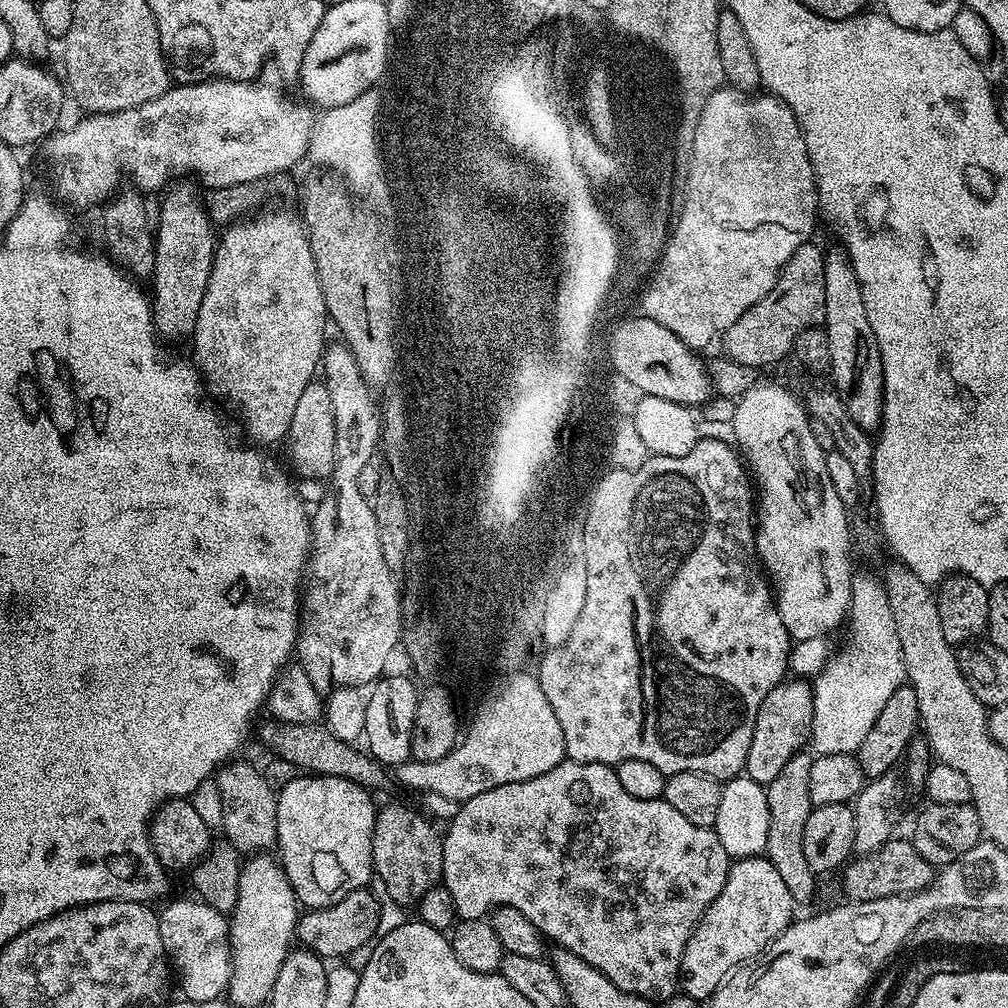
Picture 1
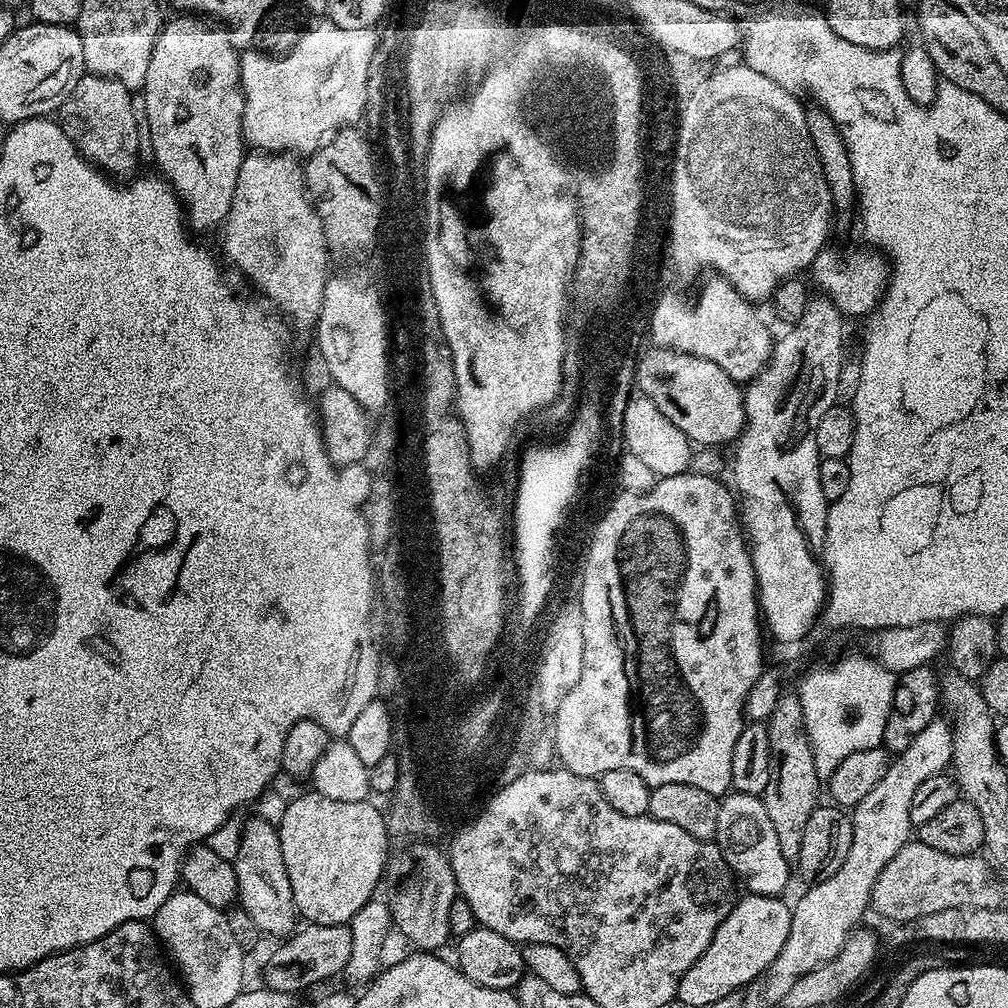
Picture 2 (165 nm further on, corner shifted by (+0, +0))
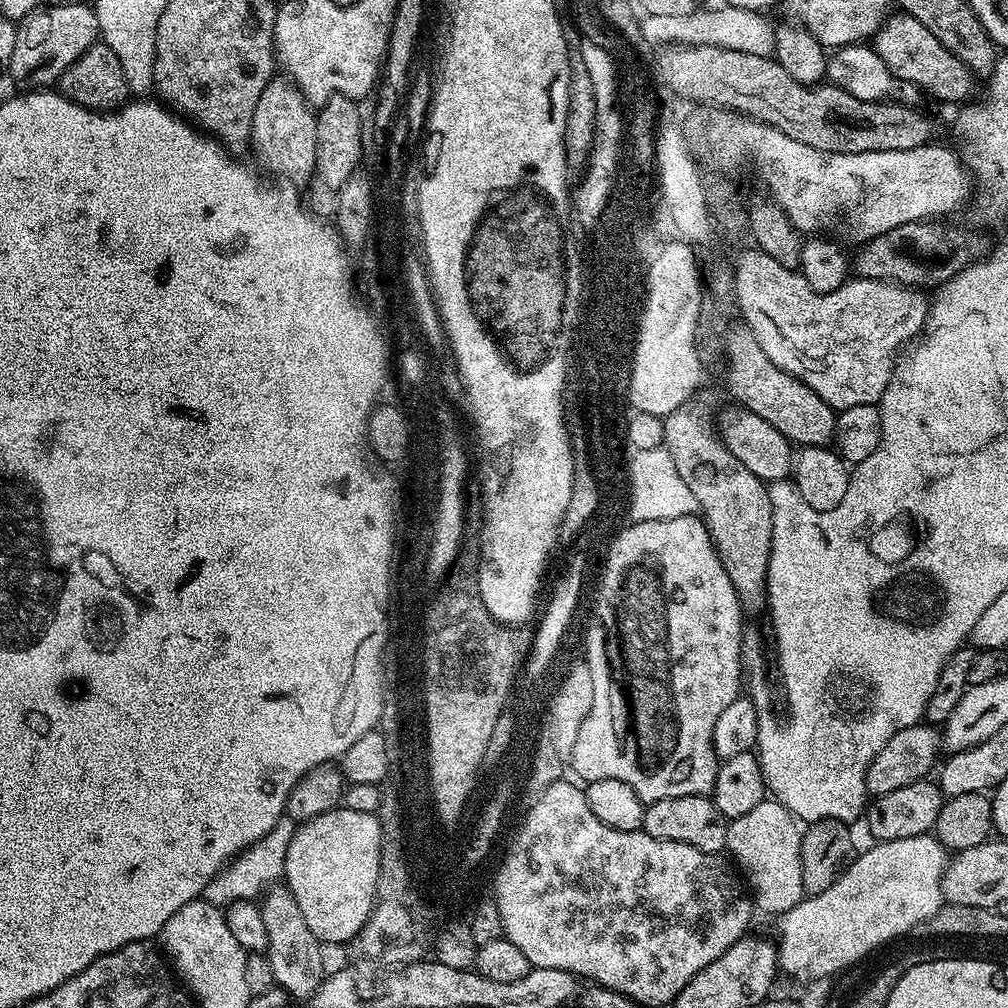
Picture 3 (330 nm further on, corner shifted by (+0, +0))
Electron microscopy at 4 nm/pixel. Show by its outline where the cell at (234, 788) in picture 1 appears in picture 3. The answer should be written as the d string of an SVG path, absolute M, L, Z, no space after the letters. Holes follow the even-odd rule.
M272 886L264 892L258 907L262 914L262 922L266 922L266 955L277 985L283 988L293 1001L311 1001L312 995L320 989L326 975L324 956L320 953L320 941L314 934L310 934L310 926L306 926L305 920L302 919L302 910L298 910L294 894L286 886Z

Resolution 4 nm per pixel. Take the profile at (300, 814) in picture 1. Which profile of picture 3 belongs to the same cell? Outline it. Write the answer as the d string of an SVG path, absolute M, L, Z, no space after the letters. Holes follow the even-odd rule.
M338 807L299 825L286 853L283 883L294 894L302 919L321 945L344 944L361 935L378 899L380 818Z

